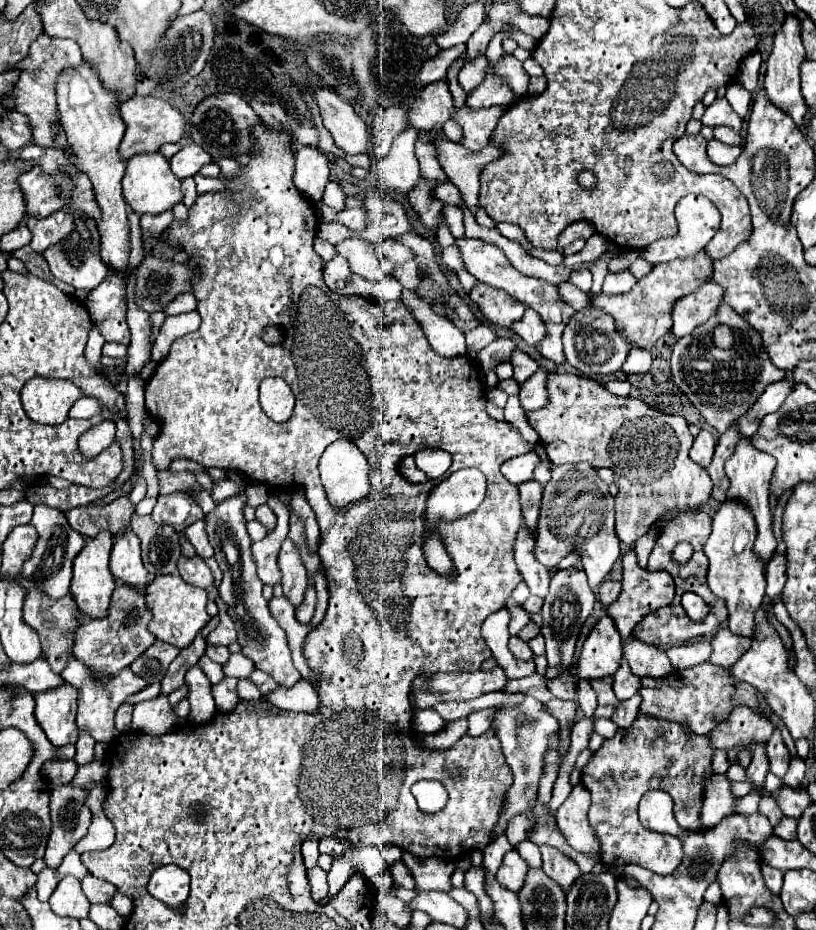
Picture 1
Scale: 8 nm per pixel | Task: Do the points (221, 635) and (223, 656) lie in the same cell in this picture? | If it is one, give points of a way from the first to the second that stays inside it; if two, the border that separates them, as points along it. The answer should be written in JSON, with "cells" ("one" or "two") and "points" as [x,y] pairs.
{"cells":"two","points":[[206,643],[211,643],[214,645],[223,645],[227,647]]}

